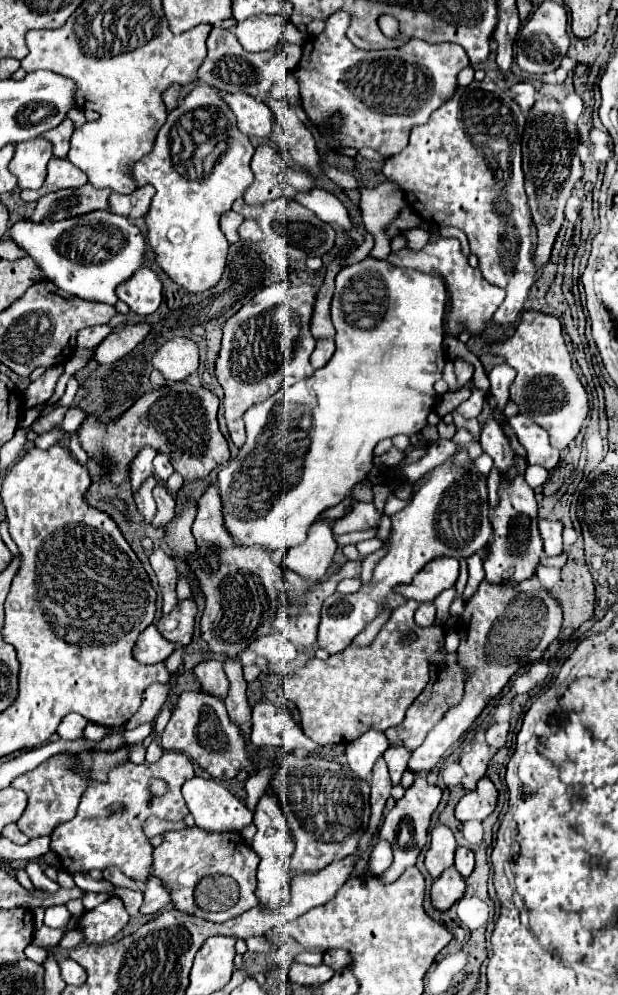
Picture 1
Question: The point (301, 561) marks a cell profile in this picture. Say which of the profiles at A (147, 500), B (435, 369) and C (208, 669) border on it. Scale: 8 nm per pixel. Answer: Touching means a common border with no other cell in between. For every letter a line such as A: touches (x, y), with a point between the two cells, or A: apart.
A: apart
B: touches (306, 535)
C: apart

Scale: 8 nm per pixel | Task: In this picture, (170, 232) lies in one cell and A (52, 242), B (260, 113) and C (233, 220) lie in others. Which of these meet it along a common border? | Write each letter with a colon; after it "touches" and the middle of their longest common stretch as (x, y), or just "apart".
A: touches (147, 242)
B: touches (234, 115)
C: touches (221, 226)

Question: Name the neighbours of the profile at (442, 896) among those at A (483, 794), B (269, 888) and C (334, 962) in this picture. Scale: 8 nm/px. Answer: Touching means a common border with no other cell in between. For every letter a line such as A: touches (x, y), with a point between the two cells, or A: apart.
A: apart
B: apart
C: apart

